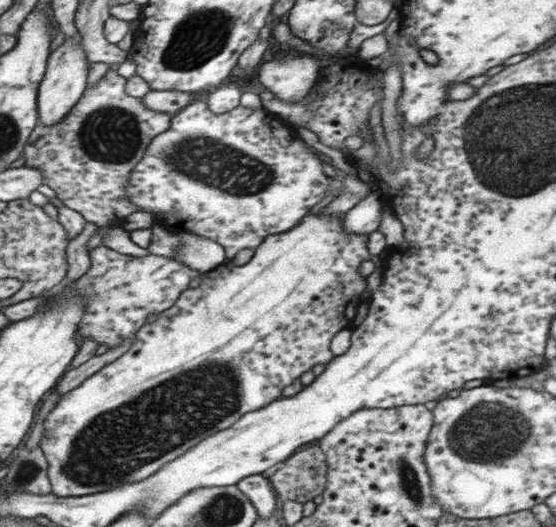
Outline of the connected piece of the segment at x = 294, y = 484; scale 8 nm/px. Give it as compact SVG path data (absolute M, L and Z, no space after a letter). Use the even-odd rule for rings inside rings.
M318 446L294 452L284 463L273 469L268 478L280 500L306 503L321 495L326 483L325 453Z

